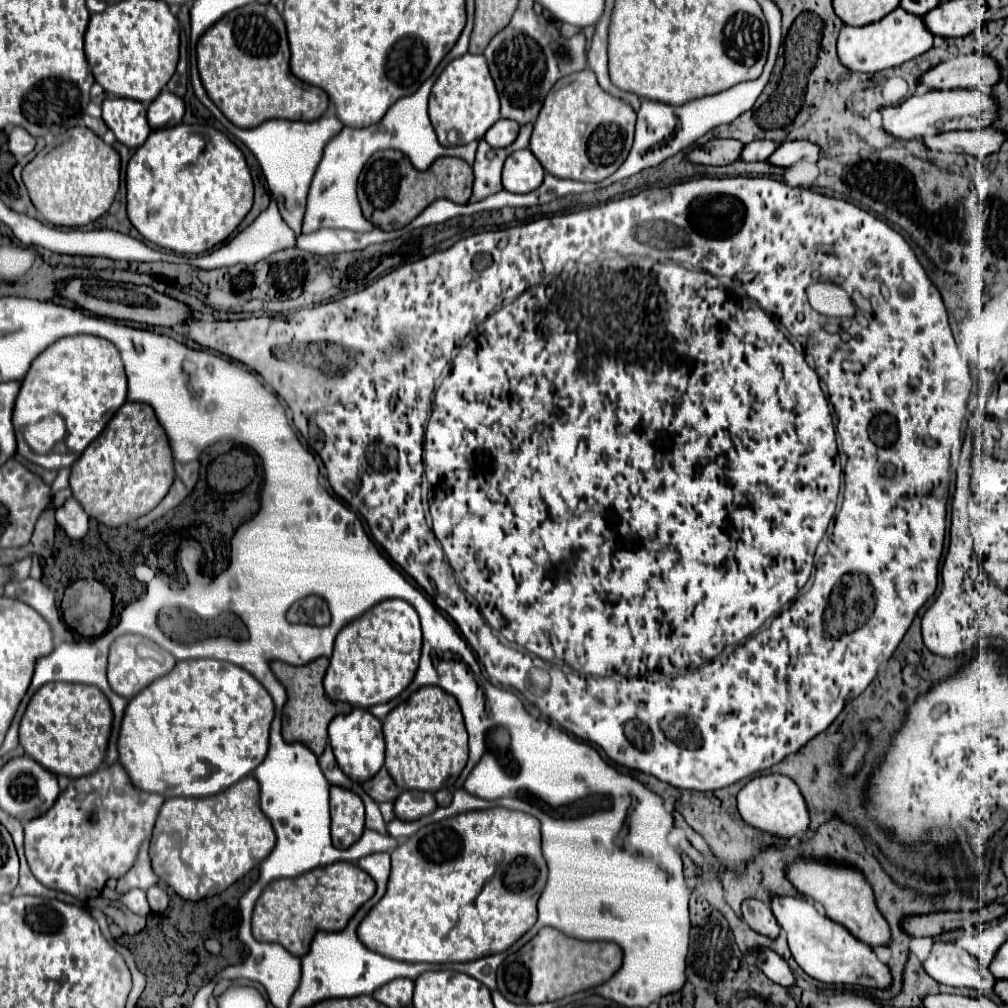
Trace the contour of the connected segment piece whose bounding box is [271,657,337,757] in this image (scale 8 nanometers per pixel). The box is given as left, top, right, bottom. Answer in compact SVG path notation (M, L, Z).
M319 657L311 661L309 665L301 665L301 667L287 665L281 661L271 663L275 677L283 683L289 697L283 709L283 739L287 743L307 745L317 757L323 753L327 745L327 725L337 715L335 703L329 701L329 697L325 697L325 691L323 691L323 677L325 677L327 665L329 665L327 657Z

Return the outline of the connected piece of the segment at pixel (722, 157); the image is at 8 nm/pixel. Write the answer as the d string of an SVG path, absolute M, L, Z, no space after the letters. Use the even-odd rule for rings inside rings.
M713 139L703 147L693 149L689 153L689 159L701 165L729 165L739 159L741 149L743 143L737 139Z

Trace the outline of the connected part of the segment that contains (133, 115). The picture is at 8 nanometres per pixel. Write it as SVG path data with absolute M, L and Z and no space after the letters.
M109 97L103 101L103 121L115 133L117 141L127 147L141 147L151 133L147 125L147 109L133 99Z

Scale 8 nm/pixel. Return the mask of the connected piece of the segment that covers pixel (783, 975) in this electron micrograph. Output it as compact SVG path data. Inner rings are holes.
M763 949L759 953L753 953L753 957L757 959L757 965L763 969L763 973L769 979L773 979L777 985L783 985L783 987L793 987L795 985L795 975L791 973L785 959L779 957L777 953L773 953L769 949ZM765 955L767 955L767 961L765 961Z

